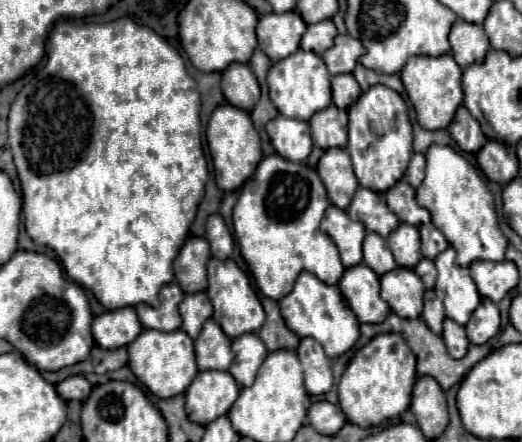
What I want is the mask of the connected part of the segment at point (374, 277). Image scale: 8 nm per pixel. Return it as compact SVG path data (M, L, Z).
M366 264L346 268L338 288L360 322L382 322L388 316L390 306L380 298L378 274Z

